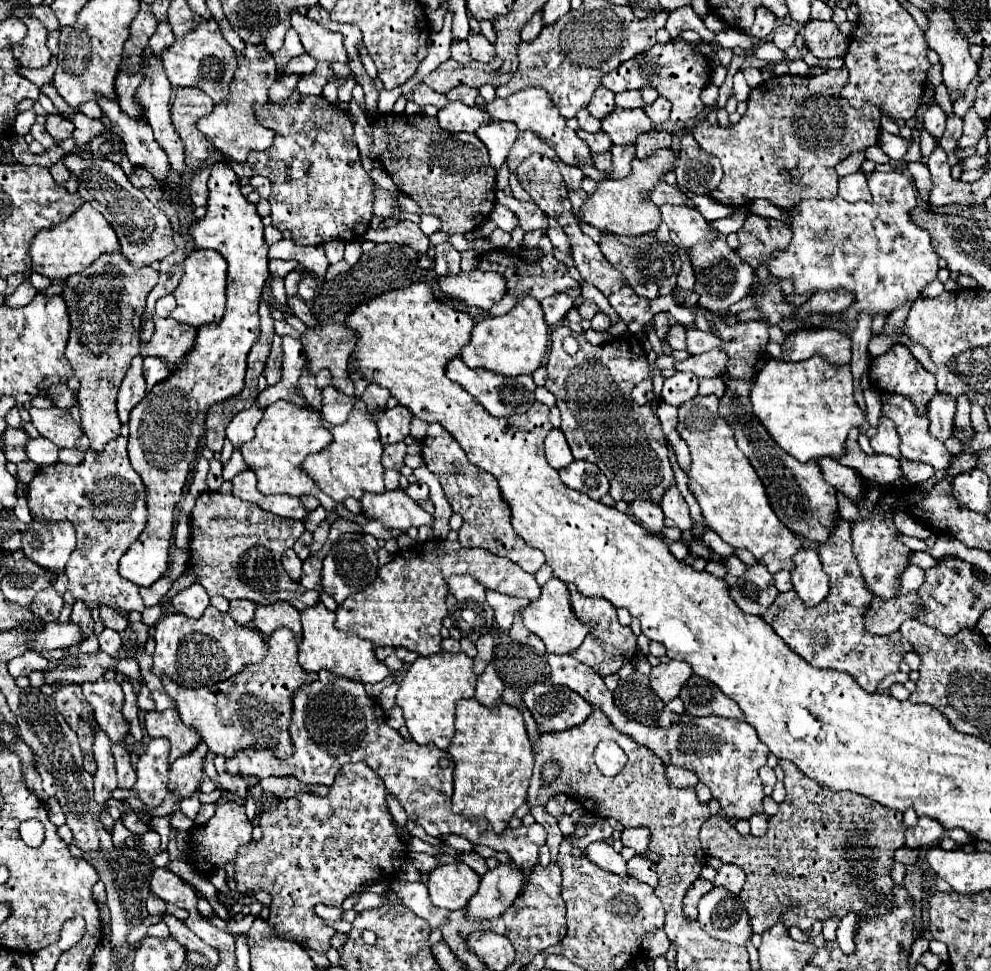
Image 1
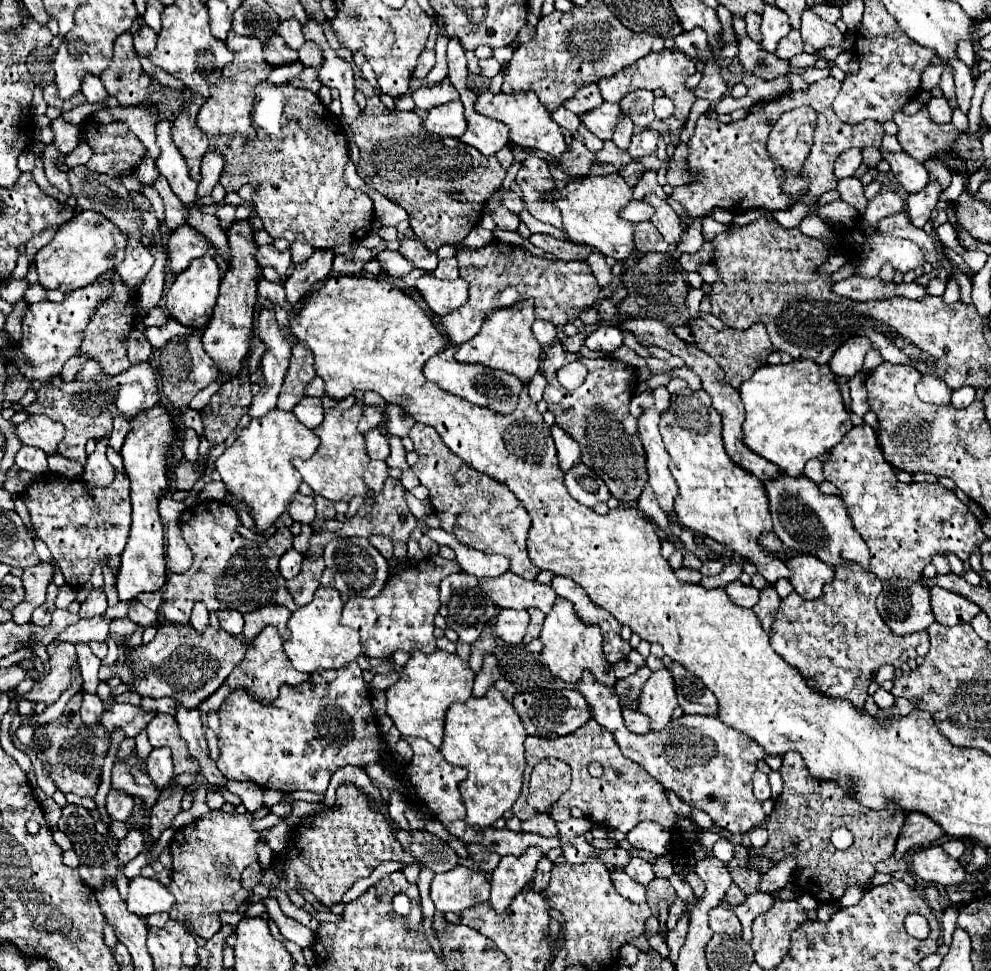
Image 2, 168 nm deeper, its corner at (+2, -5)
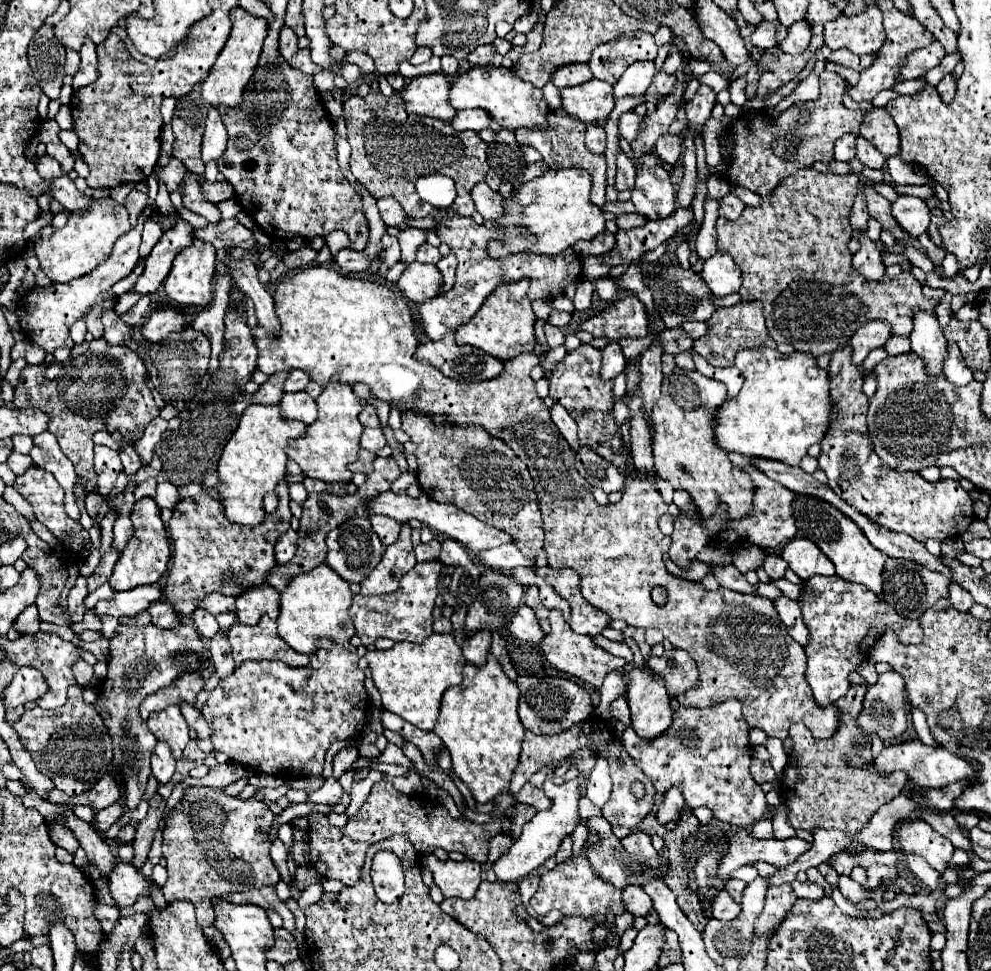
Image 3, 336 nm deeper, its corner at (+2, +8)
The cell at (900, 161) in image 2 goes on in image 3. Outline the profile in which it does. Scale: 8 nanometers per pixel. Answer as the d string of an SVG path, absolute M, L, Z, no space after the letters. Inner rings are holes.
M873 107L863 113L859 135L871 141L885 157L899 155L899 131L885 107Z

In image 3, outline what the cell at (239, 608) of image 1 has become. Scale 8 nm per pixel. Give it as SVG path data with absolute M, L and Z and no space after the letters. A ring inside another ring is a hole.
M209 593L201 603L199 603L205 611L209 611L211 615L219 615L223 611L235 611L235 599L221 595L221 593Z

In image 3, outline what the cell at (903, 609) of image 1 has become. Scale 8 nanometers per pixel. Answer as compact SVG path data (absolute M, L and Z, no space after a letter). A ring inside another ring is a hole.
M887 559L883 571L883 595L885 601L905 619L919 619L923 611L927 611L937 599L949 595L951 579L937 571L929 571L919 563L911 563L907 559Z

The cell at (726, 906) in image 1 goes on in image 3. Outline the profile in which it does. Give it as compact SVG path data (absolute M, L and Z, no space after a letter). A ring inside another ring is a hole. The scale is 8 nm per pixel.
M725 889L717 893L717 899L713 901L713 917L715 919L731 921L739 915L739 911L741 911L741 905L737 905Z

